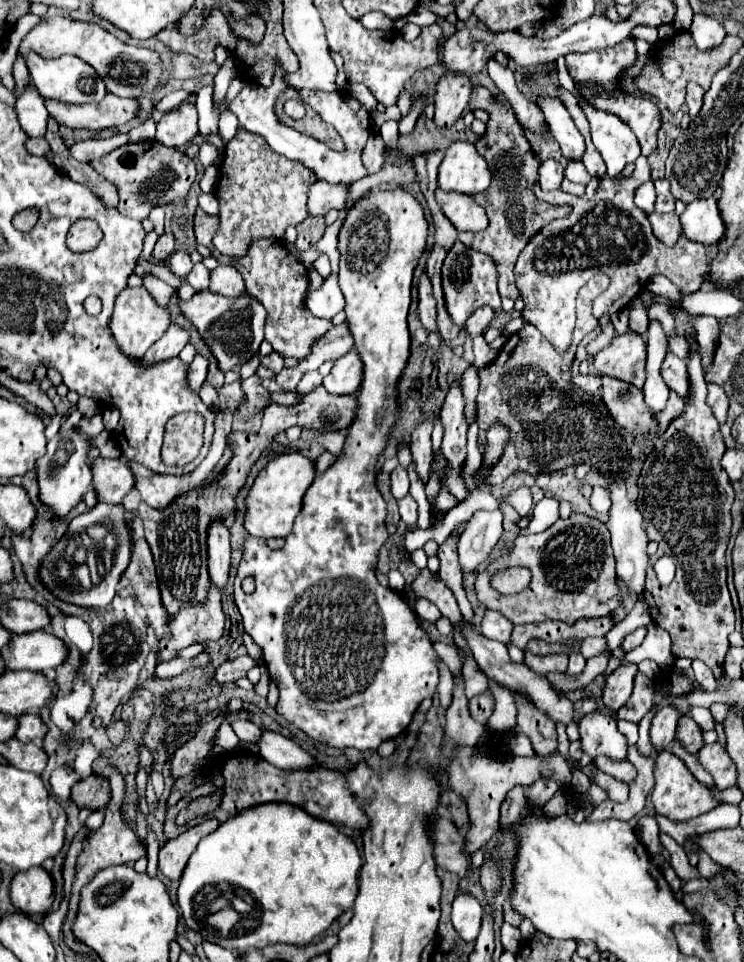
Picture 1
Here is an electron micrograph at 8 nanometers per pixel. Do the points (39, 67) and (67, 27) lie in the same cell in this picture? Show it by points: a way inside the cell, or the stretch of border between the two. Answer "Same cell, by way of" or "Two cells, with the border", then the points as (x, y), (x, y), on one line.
Two cells, with the border (25, 55), (34, 51), (44, 58), (57, 58), (64, 54), (78, 56), (78, 58), (90, 64), (96, 70), (97, 77), (99, 77)

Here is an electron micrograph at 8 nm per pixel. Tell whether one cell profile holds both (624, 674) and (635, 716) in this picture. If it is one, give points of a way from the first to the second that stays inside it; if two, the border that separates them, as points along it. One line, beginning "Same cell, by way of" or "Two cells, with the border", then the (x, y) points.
Two cells, with the border (616, 712), (624, 704), (626, 704), (628, 698), (630, 698), (630, 696), (632, 695), (634, 680), (637, 676), (637, 673), (639, 672)

